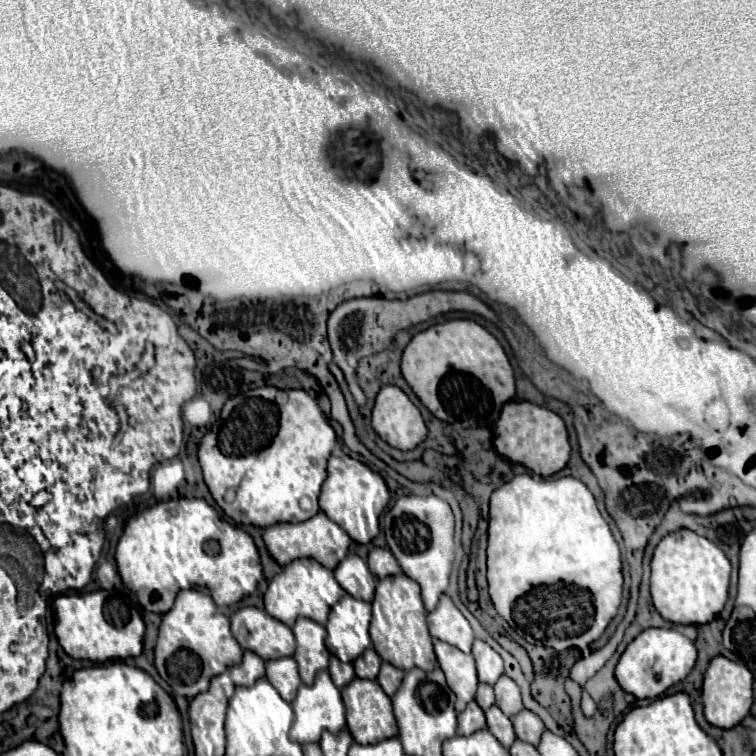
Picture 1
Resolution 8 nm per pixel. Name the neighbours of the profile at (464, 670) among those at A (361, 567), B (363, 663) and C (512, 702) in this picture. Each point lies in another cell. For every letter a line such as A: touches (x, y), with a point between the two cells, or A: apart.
A: apart
B: apart
C: apart

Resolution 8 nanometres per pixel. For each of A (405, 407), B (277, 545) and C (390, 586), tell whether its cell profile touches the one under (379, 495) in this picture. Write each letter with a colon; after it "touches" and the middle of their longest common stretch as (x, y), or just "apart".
A: apart
B: touches (338, 524)
C: apart

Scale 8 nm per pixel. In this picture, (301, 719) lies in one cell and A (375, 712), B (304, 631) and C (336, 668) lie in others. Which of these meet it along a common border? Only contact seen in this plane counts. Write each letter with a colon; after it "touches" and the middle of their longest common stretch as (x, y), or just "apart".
A: touches (344, 708)
B: touches (314, 677)
C: touches (331, 679)

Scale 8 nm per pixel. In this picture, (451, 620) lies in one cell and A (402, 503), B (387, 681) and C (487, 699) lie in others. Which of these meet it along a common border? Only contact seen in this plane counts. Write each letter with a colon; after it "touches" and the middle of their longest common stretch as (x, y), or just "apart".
A: touches (437, 602)
B: apart
C: apart

